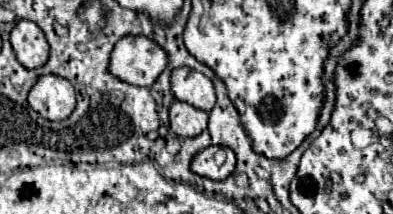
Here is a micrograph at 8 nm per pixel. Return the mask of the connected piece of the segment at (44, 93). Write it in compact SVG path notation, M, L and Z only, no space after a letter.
M42 75L28 93L28 103L48 121L64 121L76 107L76 93L68 79Z

